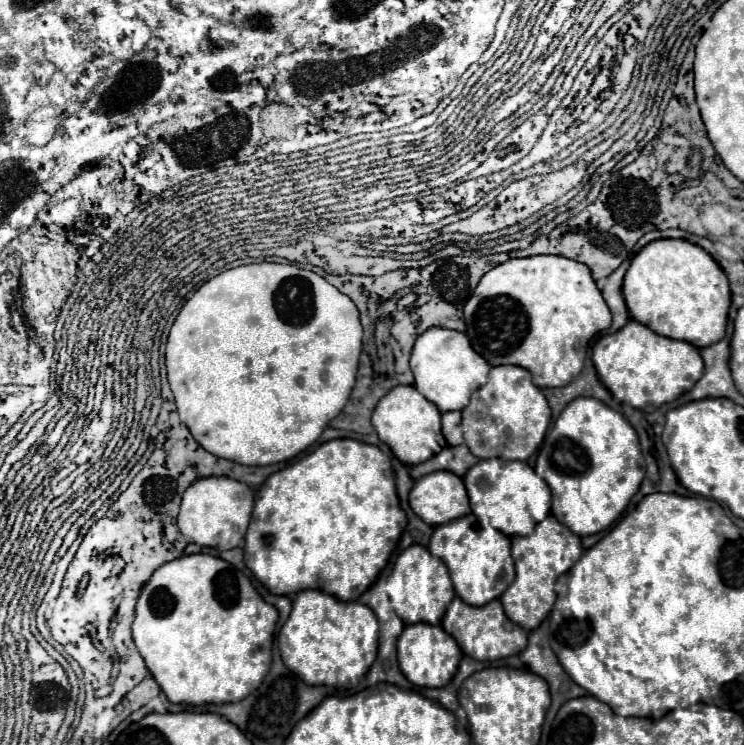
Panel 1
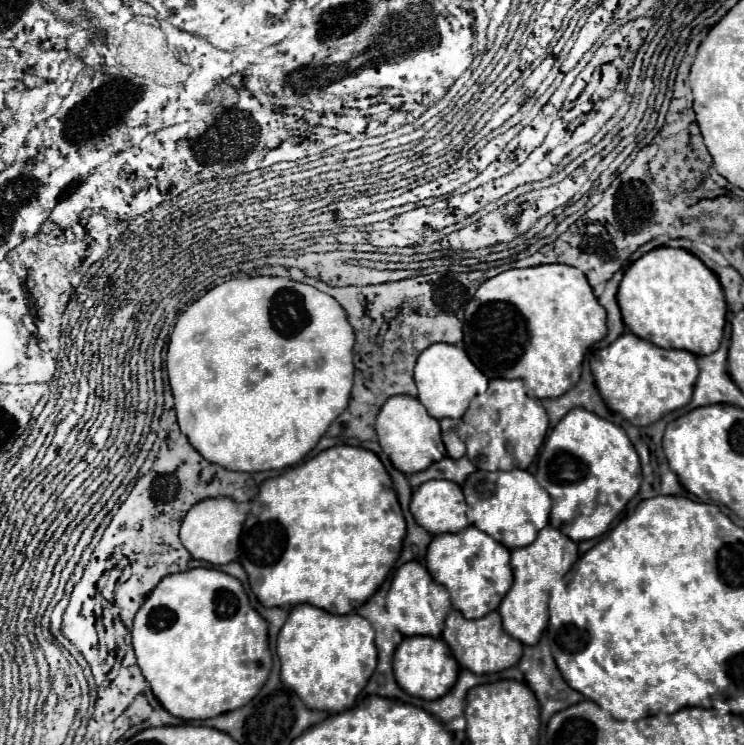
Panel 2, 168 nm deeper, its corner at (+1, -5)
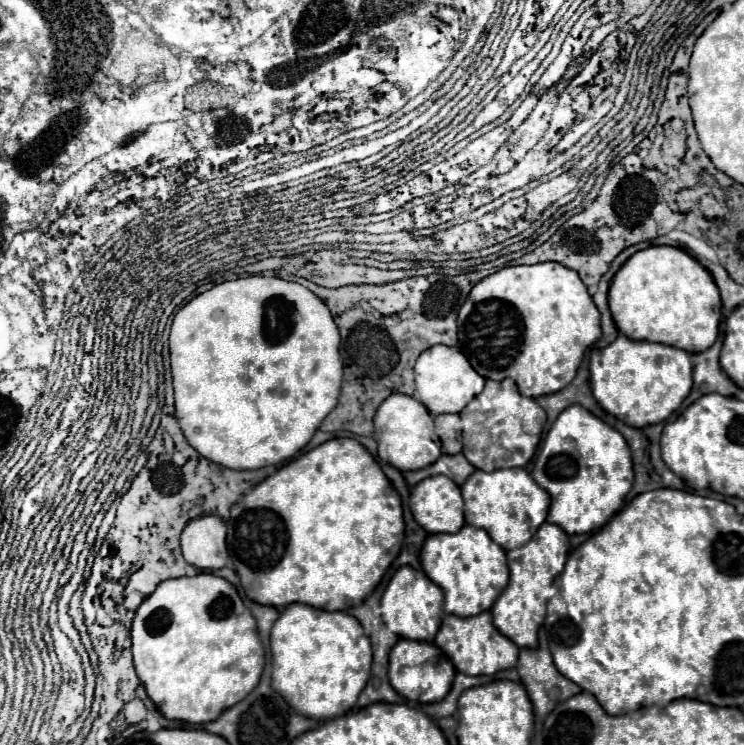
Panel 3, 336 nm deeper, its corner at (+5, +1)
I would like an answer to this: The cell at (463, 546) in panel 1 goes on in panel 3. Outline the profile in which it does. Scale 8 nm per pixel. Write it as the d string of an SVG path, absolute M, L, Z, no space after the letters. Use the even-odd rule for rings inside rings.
M464 525L458 533L428 535L422 547L422 569L444 591L444 609L450 615L472 617L492 609L498 595L508 583L506 551L498 547L486 531Z

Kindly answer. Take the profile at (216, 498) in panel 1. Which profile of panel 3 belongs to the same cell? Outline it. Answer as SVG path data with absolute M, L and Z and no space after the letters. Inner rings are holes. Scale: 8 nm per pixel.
M204 515L192 519L182 533L182 555L186 563L200 571L216 571L226 567L226 525L220 517Z

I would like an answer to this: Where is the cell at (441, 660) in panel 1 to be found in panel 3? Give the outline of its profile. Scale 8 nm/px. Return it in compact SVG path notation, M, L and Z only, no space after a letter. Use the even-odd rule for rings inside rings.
M400 639L392 651L390 651L390 685L406 699L420 701L420 703L436 703L446 697L446 693L452 687L456 669L446 657L444 651L440 651L434 643L422 643L422 641L410 641Z

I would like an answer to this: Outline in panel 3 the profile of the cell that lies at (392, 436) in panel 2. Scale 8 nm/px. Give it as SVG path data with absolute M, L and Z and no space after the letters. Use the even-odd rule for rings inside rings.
M390 395L374 417L374 439L378 443L380 461L400 469L400 471L416 471L434 463L442 451L440 441L434 437L434 419L428 409L410 395Z

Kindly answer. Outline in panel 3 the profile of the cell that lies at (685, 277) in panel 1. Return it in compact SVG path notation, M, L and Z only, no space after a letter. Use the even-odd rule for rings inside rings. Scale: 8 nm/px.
M648 247L632 255L612 279L608 303L618 331L634 341L656 341L700 353L718 337L722 317L718 287L696 259L676 247Z

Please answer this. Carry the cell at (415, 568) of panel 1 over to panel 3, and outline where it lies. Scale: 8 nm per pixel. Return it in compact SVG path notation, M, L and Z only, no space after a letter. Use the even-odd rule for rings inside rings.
M400 567L382 595L380 609L386 627L398 637L432 643L444 617L444 593L436 583L432 583L424 575L424 571L416 571L412 567Z

